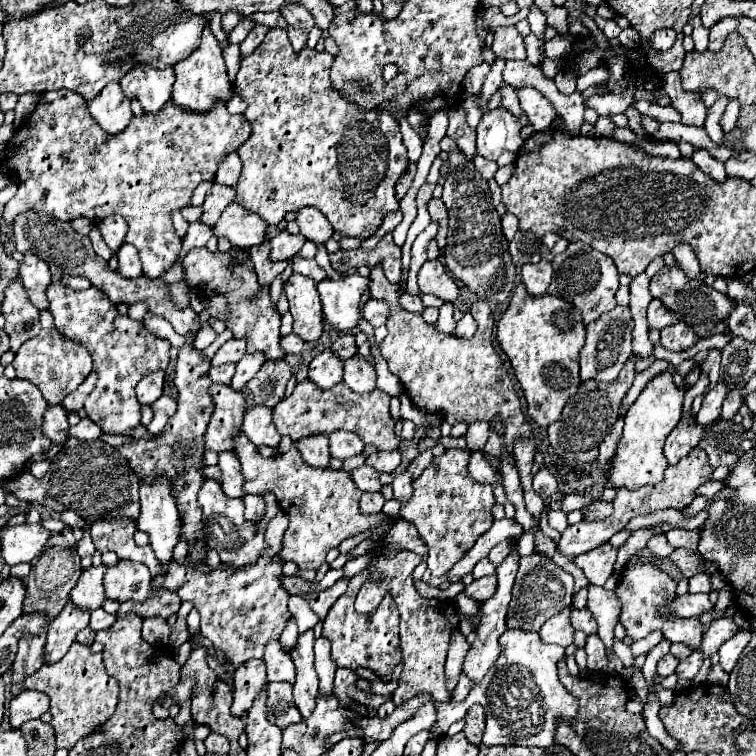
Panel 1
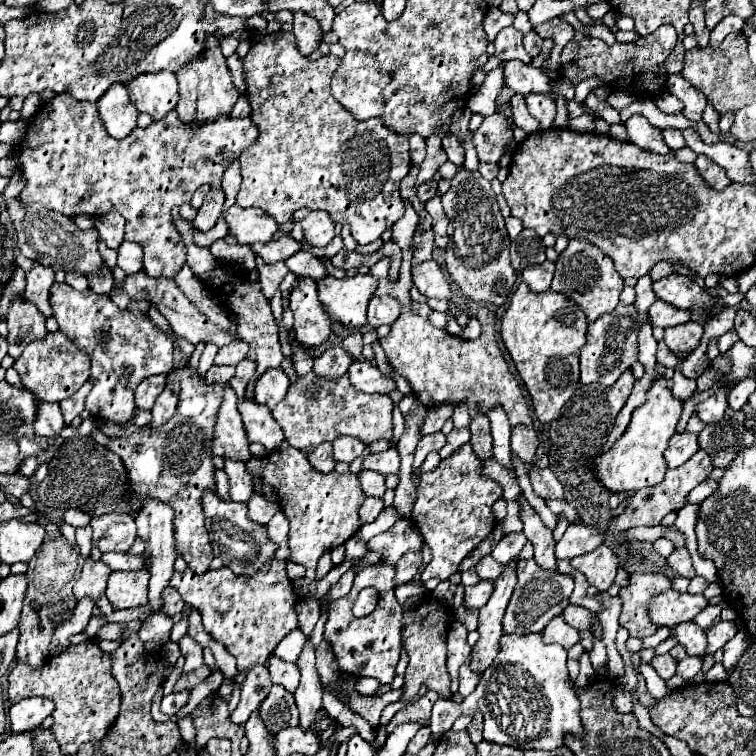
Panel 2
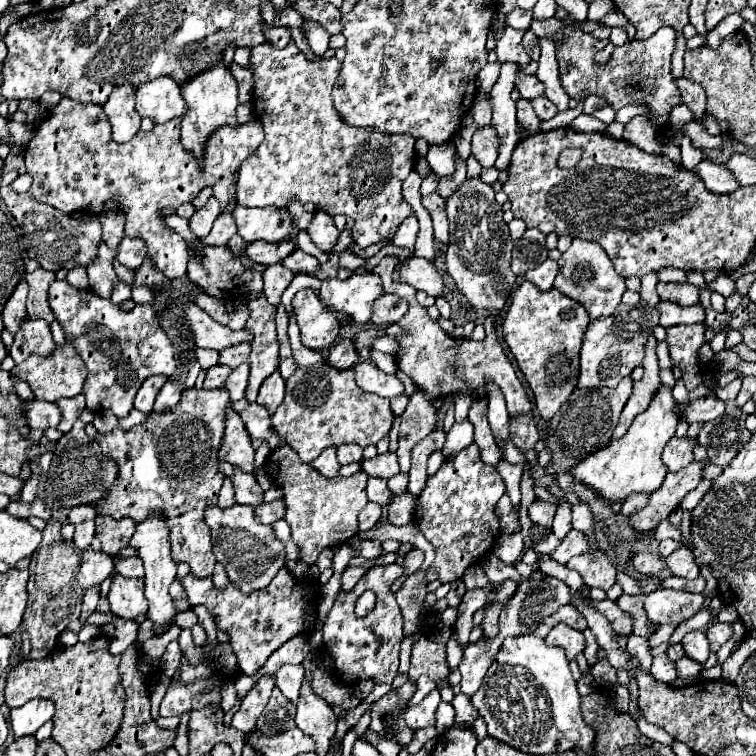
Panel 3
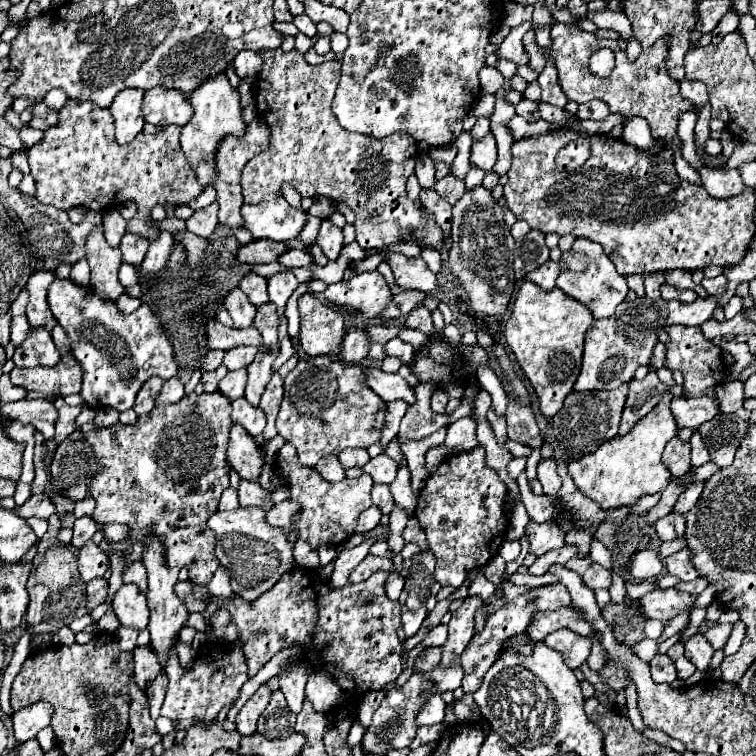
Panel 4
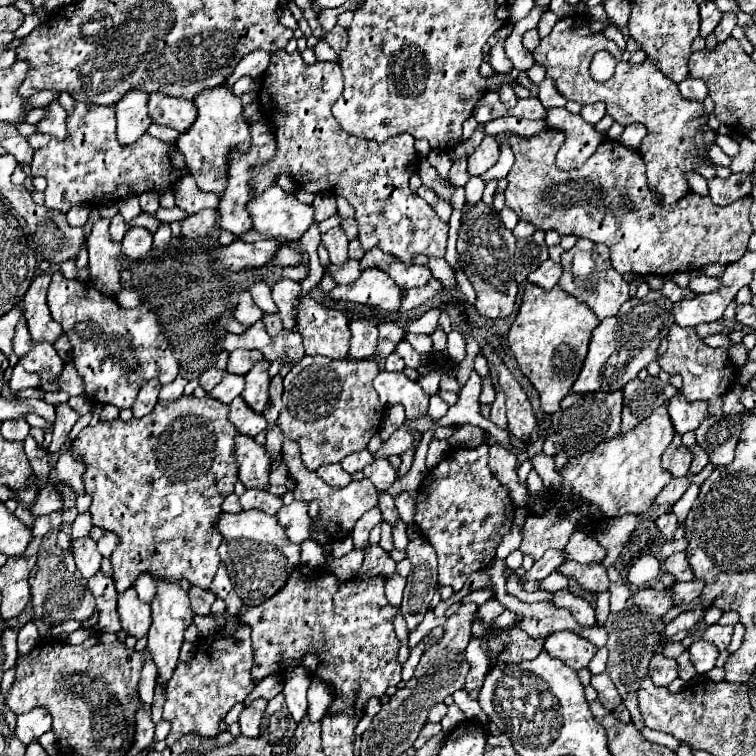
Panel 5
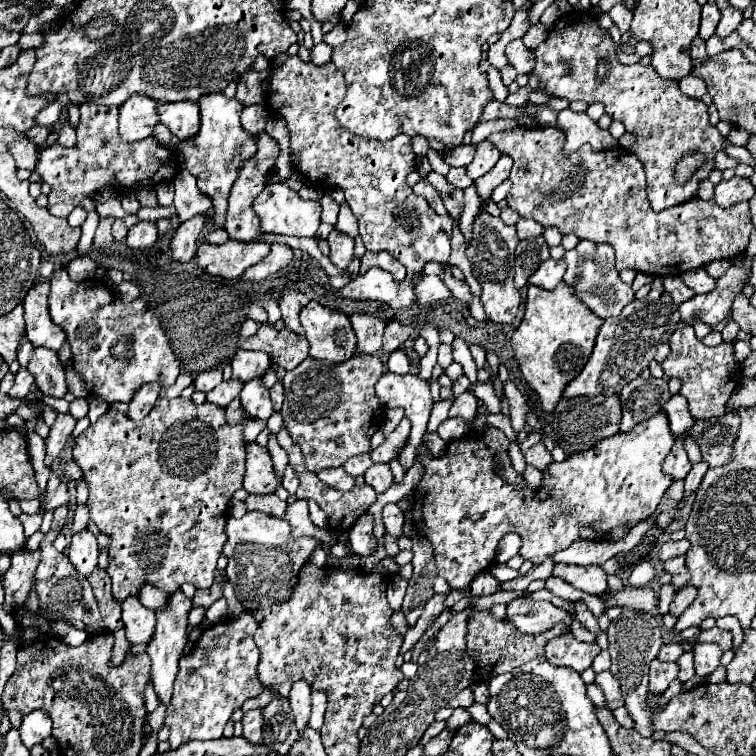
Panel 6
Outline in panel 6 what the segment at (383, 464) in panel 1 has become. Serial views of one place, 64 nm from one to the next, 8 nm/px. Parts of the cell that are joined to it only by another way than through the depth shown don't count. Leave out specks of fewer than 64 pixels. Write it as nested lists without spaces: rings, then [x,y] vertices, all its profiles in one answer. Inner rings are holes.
[[[372,464],[372,466],[366,470],[364,480],[366,480],[374,490],[376,490],[376,494],[386,492],[388,486],[394,482],[388,464]]]

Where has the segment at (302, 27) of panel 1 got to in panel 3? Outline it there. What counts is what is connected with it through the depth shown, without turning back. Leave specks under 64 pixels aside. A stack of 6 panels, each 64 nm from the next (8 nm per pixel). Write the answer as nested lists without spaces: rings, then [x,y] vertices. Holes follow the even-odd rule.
[[[304,18],[300,30],[304,32],[304,36],[306,36],[306,40],[308,40],[308,46],[312,48],[314,54],[322,56],[322,54],[328,50],[328,38],[330,38],[330,34],[328,34],[320,24],[316,24],[316,22]]]

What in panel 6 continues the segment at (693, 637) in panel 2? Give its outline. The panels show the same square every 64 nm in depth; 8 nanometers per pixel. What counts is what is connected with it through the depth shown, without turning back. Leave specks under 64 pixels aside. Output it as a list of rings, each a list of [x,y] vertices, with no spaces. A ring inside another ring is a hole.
[[[696,642],[694,648],[692,648],[692,654],[694,654],[694,668],[696,668],[696,674],[702,676],[702,678],[710,676],[710,674],[720,666],[722,650],[720,650],[720,646],[716,646],[716,644],[702,644],[702,642]]]

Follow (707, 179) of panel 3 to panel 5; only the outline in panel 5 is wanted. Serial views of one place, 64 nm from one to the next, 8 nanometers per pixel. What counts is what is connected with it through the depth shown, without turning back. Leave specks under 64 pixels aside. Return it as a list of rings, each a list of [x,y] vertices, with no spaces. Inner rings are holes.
[[[732,172],[728,178],[720,178],[720,176],[710,178],[708,190],[712,202],[716,202],[718,206],[726,206],[736,198],[748,196],[752,192],[752,184],[748,182],[748,176],[744,172]]]

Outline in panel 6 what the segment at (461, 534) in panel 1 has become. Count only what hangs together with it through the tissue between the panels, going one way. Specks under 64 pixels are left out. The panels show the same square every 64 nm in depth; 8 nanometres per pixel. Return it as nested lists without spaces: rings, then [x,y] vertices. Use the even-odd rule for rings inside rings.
[[[664,410],[656,412],[644,424],[638,424],[632,432],[618,432],[612,438],[604,438],[594,448],[568,456],[564,462],[552,462],[544,474],[544,484],[540,490],[530,492],[518,490],[496,474],[492,464],[492,452],[483,440],[470,436],[448,442],[442,458],[430,458],[426,462],[426,470],[436,470],[434,474],[426,474],[416,492],[414,492],[414,526],[420,536],[426,536],[434,546],[434,558],[438,576],[442,576],[454,590],[464,590],[470,580],[490,568],[496,556],[496,546],[500,538],[508,532],[516,532],[522,536],[520,556],[530,560],[532,564],[540,564],[548,554],[568,548],[576,538],[602,540],[610,536],[612,540],[620,540],[626,536],[628,528],[648,518],[656,506],[660,504],[666,488],[672,484],[662,472],[662,462],[674,444],[674,436],[668,426],[668,418]]]

